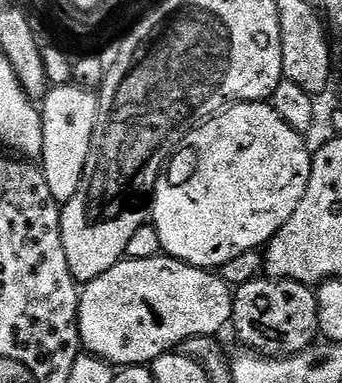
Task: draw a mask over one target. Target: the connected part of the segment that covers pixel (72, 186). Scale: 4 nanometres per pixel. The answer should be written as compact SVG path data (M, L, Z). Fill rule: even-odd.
M62 83L51 88L54 90L43 101L40 101L42 114L42 152L40 154L42 173L40 172L40 177L44 182L45 192L58 203L70 201L72 195L76 195L82 182L88 151L92 143L98 99L93 92L89 93L88 90L82 88L86 87L79 87L74 83Z

